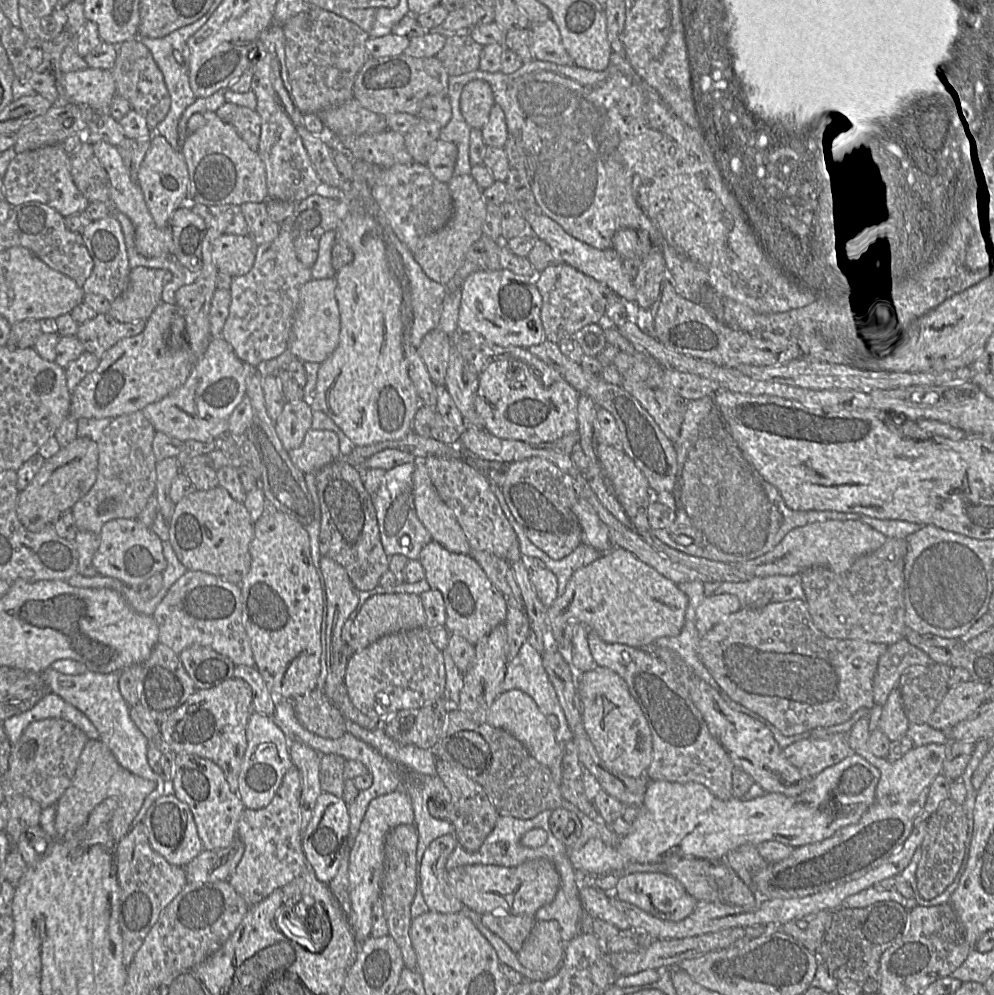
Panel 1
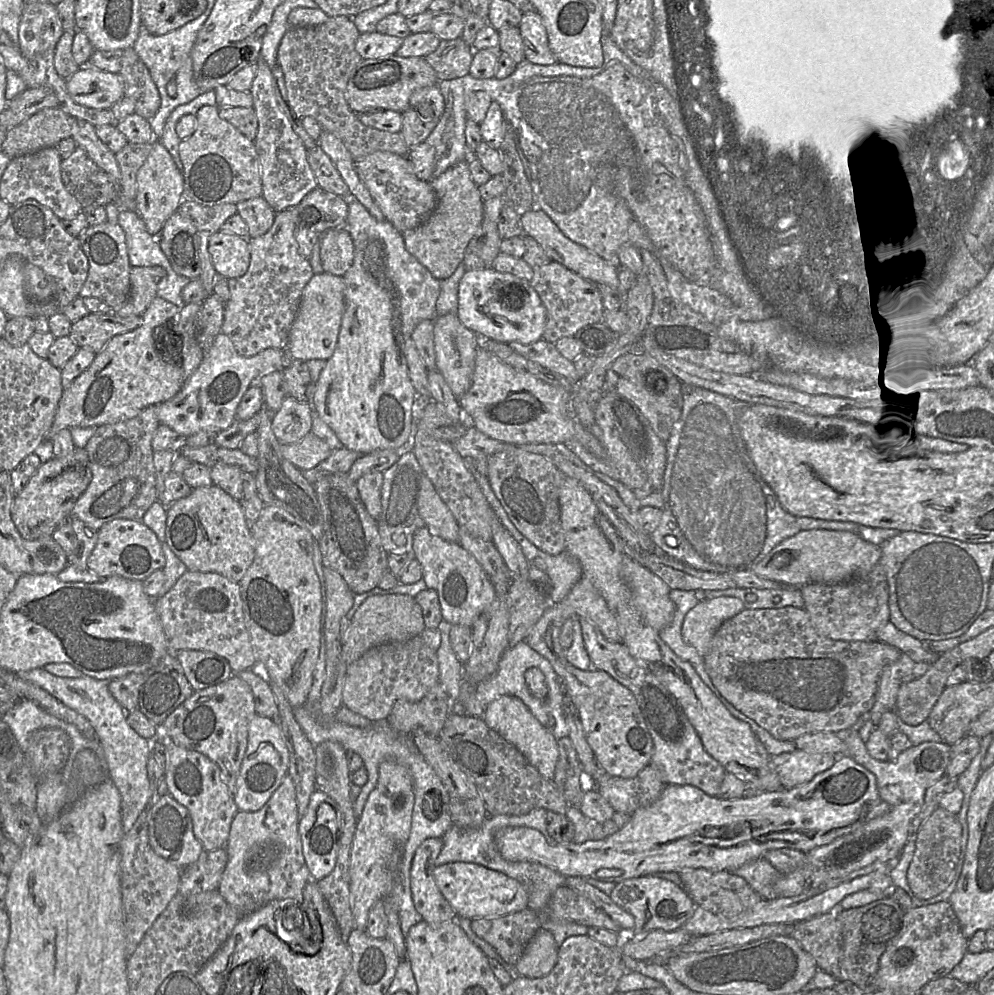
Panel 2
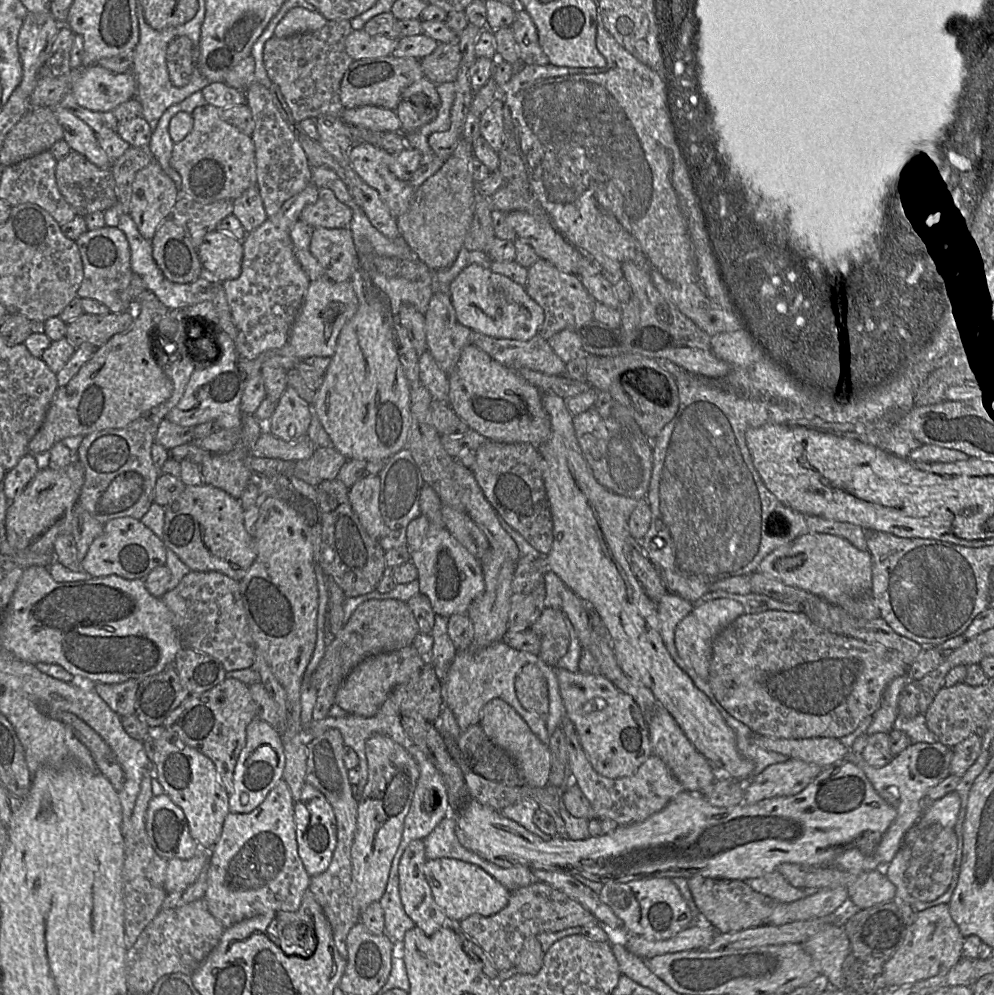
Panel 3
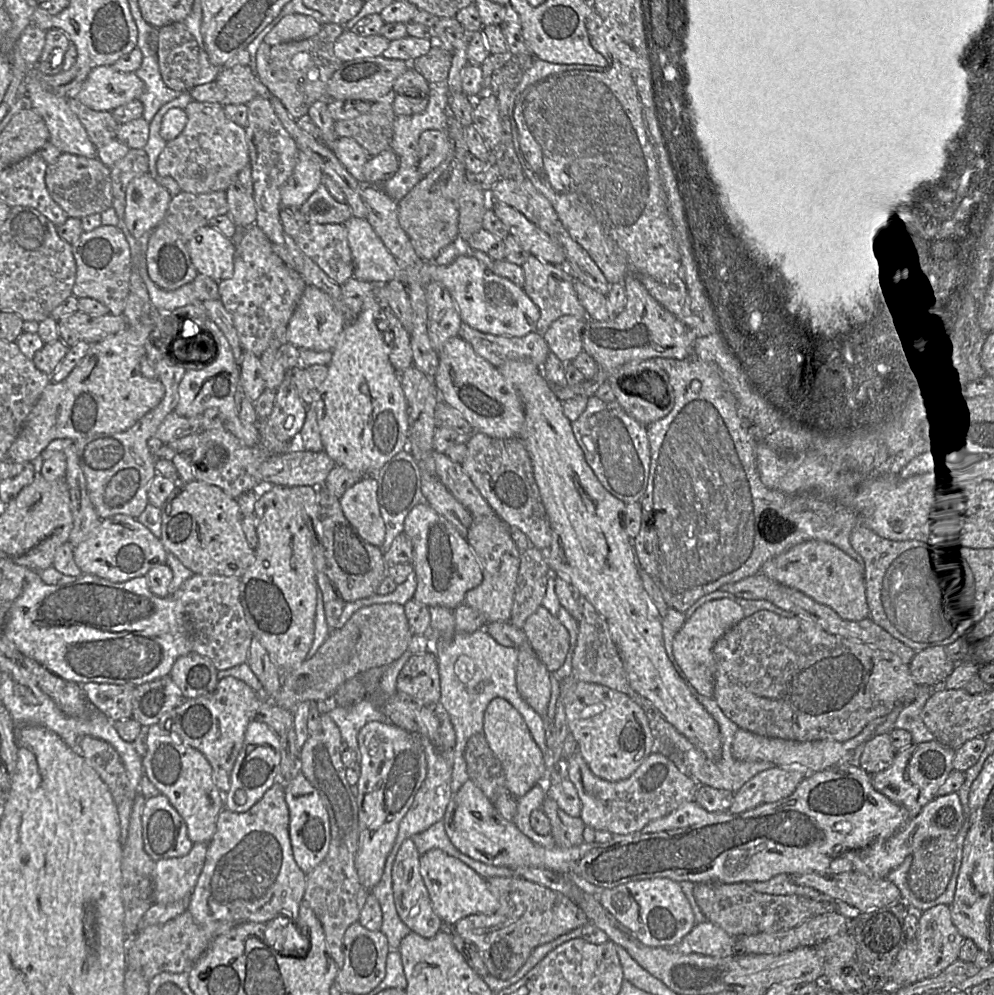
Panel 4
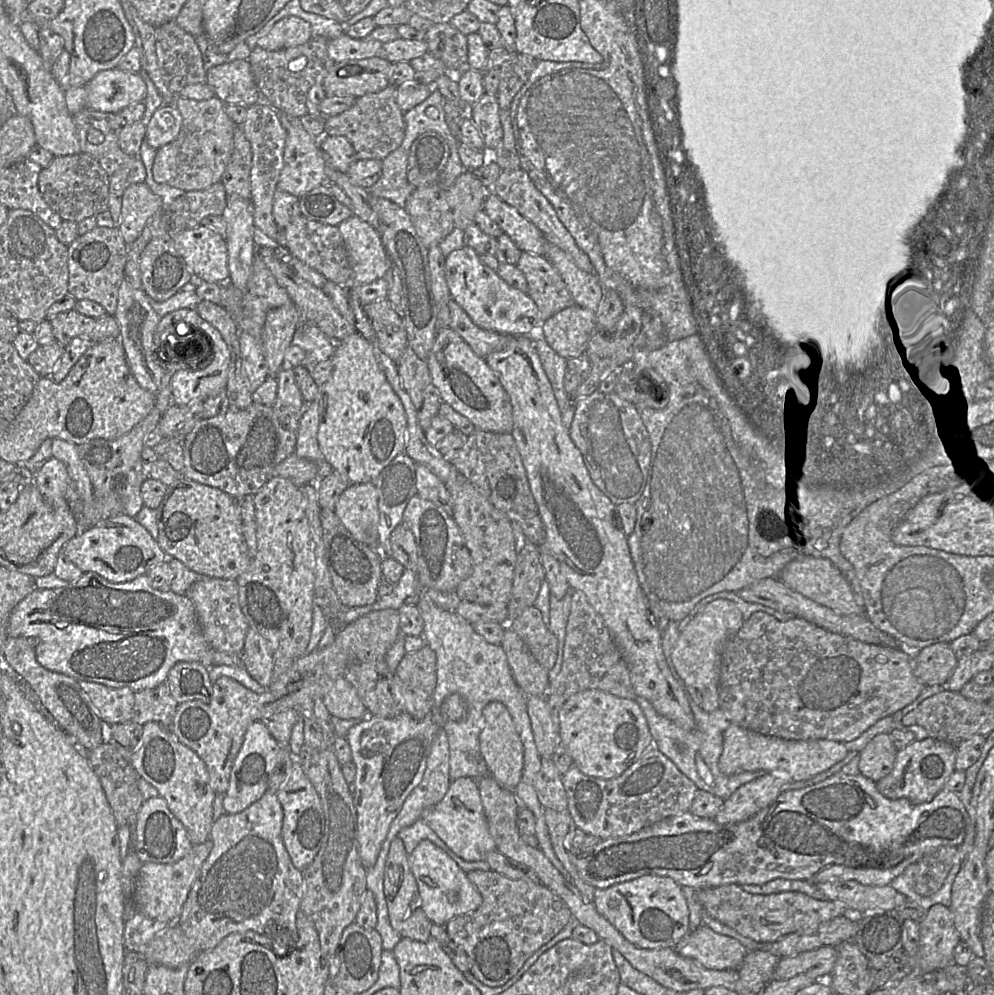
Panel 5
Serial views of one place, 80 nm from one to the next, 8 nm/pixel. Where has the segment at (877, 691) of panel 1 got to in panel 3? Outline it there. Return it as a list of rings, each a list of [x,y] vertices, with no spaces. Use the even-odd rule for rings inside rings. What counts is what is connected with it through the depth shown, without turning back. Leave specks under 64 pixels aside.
[[[903,675],[893,679],[886,687],[880,707],[872,715],[873,721],[865,733],[868,737],[879,732],[889,733],[894,728],[894,722],[899,714],[899,696],[907,682],[907,675]]]

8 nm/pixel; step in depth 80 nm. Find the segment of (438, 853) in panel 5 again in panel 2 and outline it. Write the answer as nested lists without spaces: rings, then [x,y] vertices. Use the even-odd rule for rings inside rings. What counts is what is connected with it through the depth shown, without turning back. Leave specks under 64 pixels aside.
[[[450,862],[436,865],[433,876],[442,895],[458,917],[468,919],[494,917],[527,908],[526,887],[516,879],[485,866],[469,862]]]

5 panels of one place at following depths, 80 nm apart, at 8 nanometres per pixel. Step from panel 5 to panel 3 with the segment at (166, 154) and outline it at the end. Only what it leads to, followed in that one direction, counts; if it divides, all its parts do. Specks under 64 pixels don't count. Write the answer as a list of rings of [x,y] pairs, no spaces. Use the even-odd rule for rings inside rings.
[[[211,104],[196,107],[191,113],[193,126],[185,138],[174,143],[170,165],[181,176],[181,195],[200,203],[212,203],[219,200],[234,200],[248,188],[257,184],[255,148],[250,136],[222,118],[221,110]]]

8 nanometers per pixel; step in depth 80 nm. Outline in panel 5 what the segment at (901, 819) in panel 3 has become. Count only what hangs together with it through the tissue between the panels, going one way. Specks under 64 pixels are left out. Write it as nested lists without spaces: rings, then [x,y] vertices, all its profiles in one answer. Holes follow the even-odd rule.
[[[928,737],[915,740],[899,750],[892,771],[876,782],[878,791],[888,799],[905,798],[913,804],[930,802],[955,771],[956,746]]]

